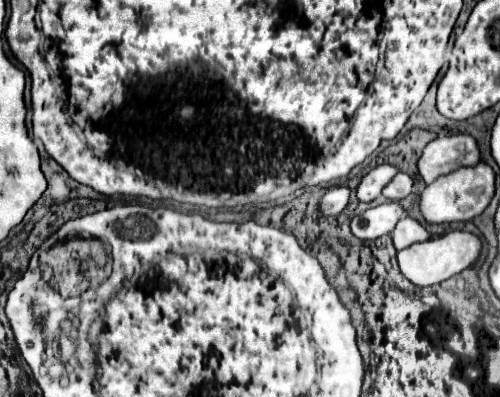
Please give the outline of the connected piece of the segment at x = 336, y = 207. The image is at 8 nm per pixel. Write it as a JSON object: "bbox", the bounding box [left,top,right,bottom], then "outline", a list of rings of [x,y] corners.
{"bbox":[320,186,350,216],"outline":[[[338,186],[338,188],[328,188],[326,194],[320,200],[320,210],[324,216],[338,216],[350,200],[350,188]]]}

